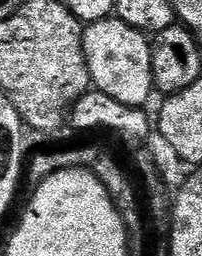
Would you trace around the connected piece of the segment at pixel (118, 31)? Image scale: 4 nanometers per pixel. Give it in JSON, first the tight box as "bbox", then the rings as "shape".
{"bbox":[81,17,156,108],"shape":[[[118,17],[88,23],[82,29],[81,42],[94,90],[113,97],[113,101],[121,101],[121,105],[146,108],[151,91],[156,90],[151,56],[152,40],[142,31],[133,29],[133,25],[125,25],[125,21]]]}

